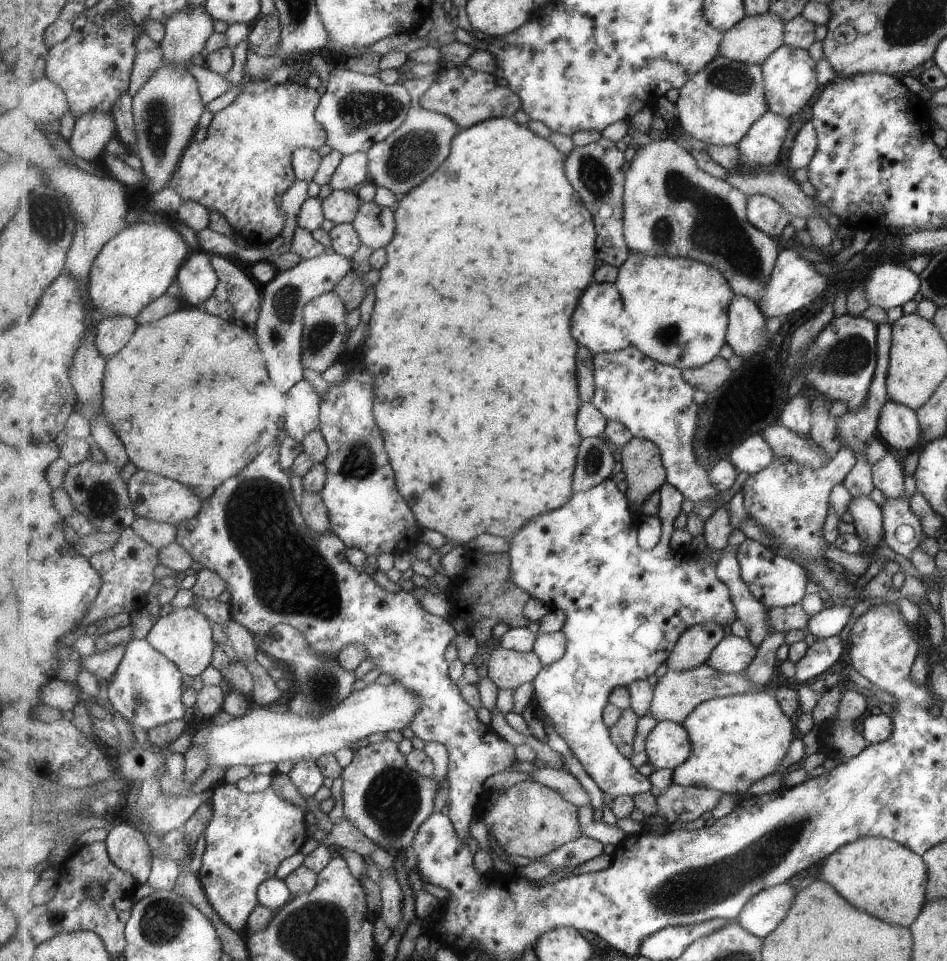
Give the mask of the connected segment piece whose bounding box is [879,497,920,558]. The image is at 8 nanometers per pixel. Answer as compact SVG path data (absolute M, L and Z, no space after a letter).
M885 497L883 506L879 507L882 512L882 540L893 552L900 554L902 557L909 558L913 550L913 544L919 542L909 542L909 544L901 544L895 539L893 533L899 526L909 526L914 530L914 534L920 534L919 518L909 509L908 501L905 499L892 499Z

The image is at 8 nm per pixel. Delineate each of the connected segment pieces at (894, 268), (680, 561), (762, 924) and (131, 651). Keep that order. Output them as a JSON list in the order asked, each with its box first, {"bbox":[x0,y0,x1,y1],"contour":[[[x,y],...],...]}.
[{"bbox":[862,262,919,311],"contour":[[[889,262],[869,270],[862,280],[862,289],[868,304],[879,306],[885,311],[912,299],[919,286],[918,275],[903,265]]]},{"bbox":[509,479,739,799],"contour":[[[611,479],[604,480],[599,486],[591,490],[575,493],[571,497],[571,500],[561,508],[535,516],[535,518],[531,519],[509,542],[509,552],[512,558],[510,569],[513,580],[532,595],[533,598],[543,601],[543,604],[549,606],[549,608],[561,608],[567,612],[567,620],[562,629],[565,631],[568,638],[567,652],[565,656],[561,660],[555,662],[555,664],[543,667],[539,676],[535,678],[533,682],[534,690],[531,705],[536,709],[543,709],[547,712],[553,719],[561,736],[565,738],[567,744],[571,747],[574,756],[581,762],[584,770],[591,776],[601,791],[608,793],[614,799],[619,795],[635,796],[635,794],[647,792],[647,790],[651,790],[653,784],[649,776],[643,776],[643,774],[635,768],[630,758],[623,756],[618,745],[612,740],[610,728],[604,720],[604,712],[606,706],[610,703],[611,693],[619,687],[629,687],[630,684],[635,681],[646,681],[651,674],[655,674],[657,668],[665,663],[669,656],[671,656],[675,645],[687,629],[709,621],[717,621],[728,629],[735,620],[739,619],[736,613],[737,605],[734,603],[729,585],[717,576],[717,560],[715,560],[715,558],[697,555],[688,550],[675,550],[671,548],[671,536],[673,536],[673,532],[675,532],[675,520],[677,520],[677,516],[679,516],[681,510],[683,510],[683,500],[685,500],[684,494],[667,482],[662,486],[659,498],[662,499],[661,502],[659,502],[659,512],[657,512],[657,515],[661,518],[662,539],[654,549],[644,549],[639,544],[637,538],[637,516],[633,513],[626,493],[621,492],[621,490],[617,488],[617,484]]]},{"bbox":[739,881,798,938],"contour":[[[788,881],[762,890],[743,908],[739,923],[759,938],[768,937],[785,920],[798,892]]]},{"bbox":[108,638,185,732],"contour":[[[146,638],[133,639],[109,682],[108,696],[114,709],[130,723],[149,732],[156,726],[185,716],[183,673],[178,665],[159,652]]]}]

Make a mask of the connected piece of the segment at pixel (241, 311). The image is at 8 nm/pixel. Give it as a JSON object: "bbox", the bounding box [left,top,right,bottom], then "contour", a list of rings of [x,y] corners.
{"bbox":[203,255,263,330],"contour":[[[211,255],[219,282],[215,292],[204,302],[203,308],[212,315],[220,316],[236,325],[255,330],[262,313],[263,289],[255,280],[248,266],[228,256]]]}

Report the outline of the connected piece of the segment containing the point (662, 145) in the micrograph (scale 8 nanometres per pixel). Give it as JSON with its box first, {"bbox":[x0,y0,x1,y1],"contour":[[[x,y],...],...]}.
{"bbox":[624,137,783,305],"contour":[[[667,137],[665,140],[651,141],[648,145],[636,147],[636,153],[633,156],[629,170],[626,172],[626,189],[624,190],[624,233],[627,244],[631,252],[641,253],[648,257],[689,257],[696,261],[707,263],[718,268],[730,282],[737,295],[743,295],[753,299],[758,305],[764,298],[764,293],[767,290],[767,285],[770,283],[771,277],[774,274],[774,268],[778,262],[780,252],[783,250],[778,238],[772,237],[768,232],[757,228],[748,217],[749,196],[742,190],[735,188],[725,179],[714,177],[711,173],[705,172],[699,165],[698,160],[684,149],[676,138]]]}

